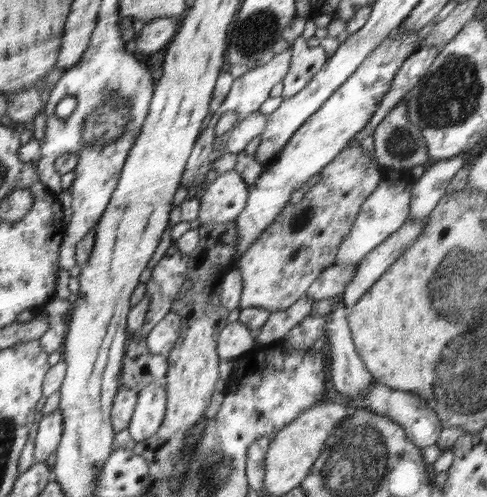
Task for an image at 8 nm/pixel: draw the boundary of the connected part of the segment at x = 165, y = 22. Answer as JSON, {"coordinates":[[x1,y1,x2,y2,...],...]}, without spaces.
{"coordinates":[[160,17,146,22,136,38,137,51,158,52,171,43,179,28,180,18]]}

